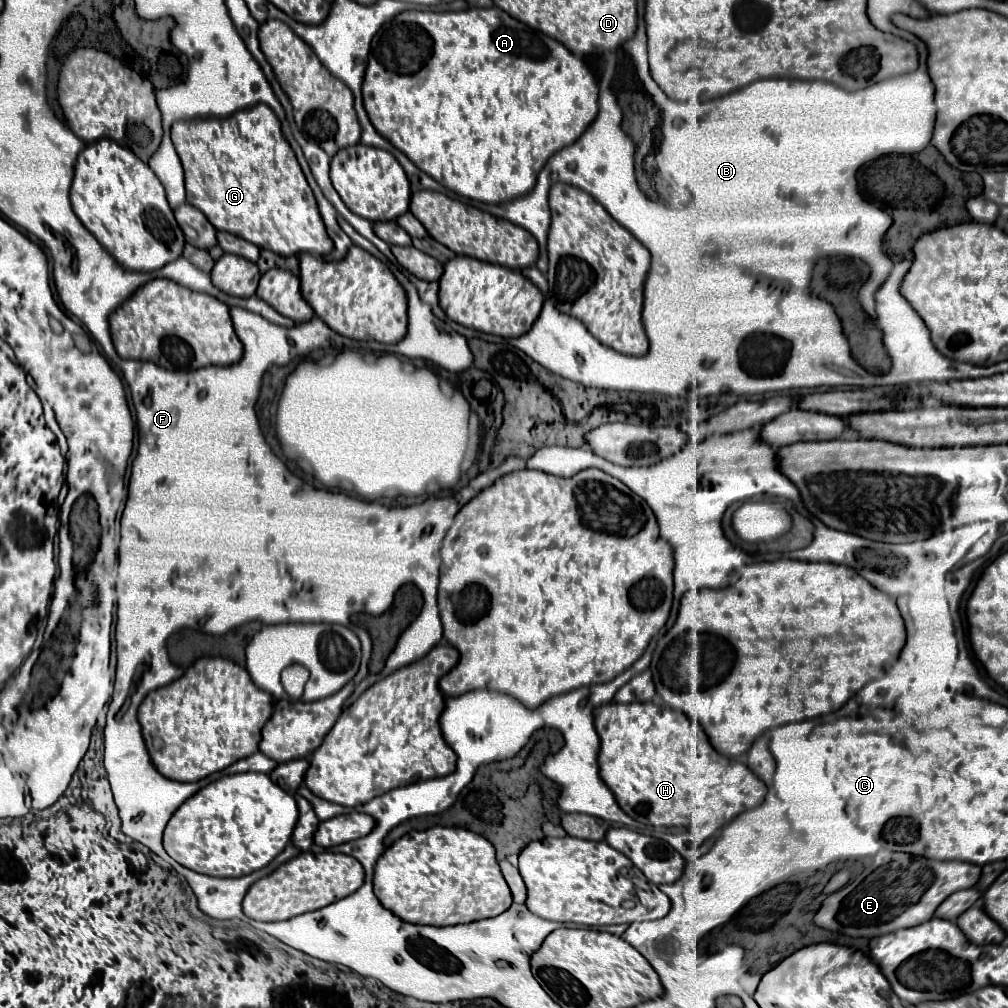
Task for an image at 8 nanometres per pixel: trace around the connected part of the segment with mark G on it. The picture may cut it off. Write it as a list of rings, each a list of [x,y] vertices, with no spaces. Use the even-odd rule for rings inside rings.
[[[260,103],[226,119],[178,121],[172,125],[172,141],[188,183],[186,201],[198,207],[218,231],[228,231],[258,245],[260,249],[270,249],[278,255],[296,255],[304,251],[312,255],[326,255],[334,249],[334,243],[318,211],[314,193],[290,143],[282,135],[276,113],[268,105]]]

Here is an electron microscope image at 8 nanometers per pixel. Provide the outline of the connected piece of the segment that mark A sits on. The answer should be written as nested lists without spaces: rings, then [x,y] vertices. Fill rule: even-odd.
[[[490,7],[490,9],[466,9],[466,11],[448,11],[448,13],[436,13],[436,11],[404,11],[392,19],[392,29],[390,21],[378,31],[372,43],[364,83],[362,83],[362,95],[364,95],[364,107],[368,117],[372,119],[372,125],[380,135],[388,137],[390,143],[404,151],[416,167],[420,167],[424,173],[428,173],[432,179],[454,191],[456,195],[484,201],[484,203],[504,203],[510,199],[516,199],[520,195],[526,195],[532,191],[536,185],[536,177],[544,163],[560,149],[572,145],[596,119],[598,115],[598,79],[596,75],[588,69],[588,65],[578,59],[572,51],[568,51],[562,43],[556,39],[550,39],[548,35],[534,31],[526,27],[524,23],[516,21],[510,17],[506,11],[500,7]]]

